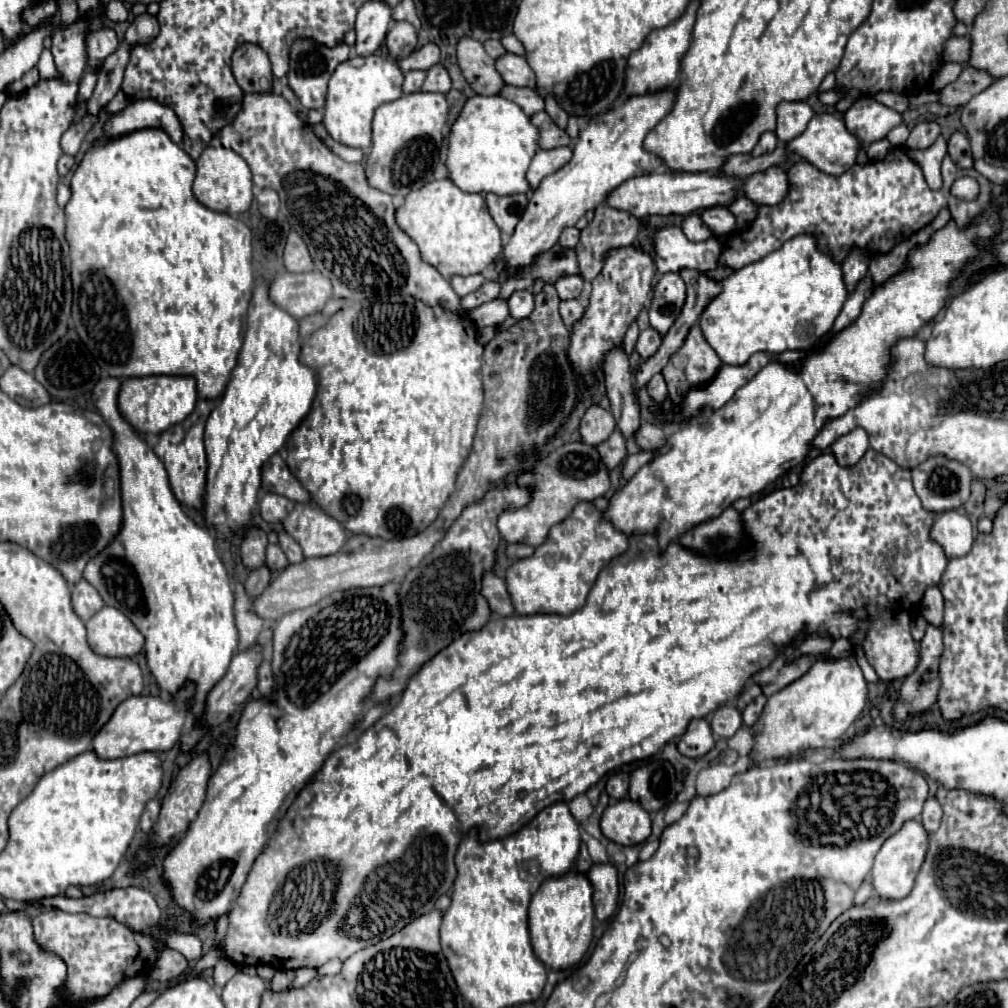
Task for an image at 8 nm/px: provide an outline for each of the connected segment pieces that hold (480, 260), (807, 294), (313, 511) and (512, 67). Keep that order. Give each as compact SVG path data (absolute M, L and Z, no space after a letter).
M449 178L435 180L409 192L397 210L399 228L419 246L421 258L441 276L471 276L483 272L501 254L501 232L489 216L485 198L459 190Z
M795 236L787 240L779 250L767 254L763 260L747 264L735 270L723 282L723 292L711 300L711 304L703 310L701 330L711 348L719 354L725 364L741 366L755 352L771 352L781 354L787 350L809 350L813 348L831 328L835 318L839 316L849 292L843 280L841 264L829 256L829 252L817 248L817 236Z
M295 504L293 512L283 520L283 528L285 528L285 532L289 536L293 536L299 542L299 546L303 548L305 558L331 556L345 542L345 530L343 530L343 526L337 520L333 520L329 514L325 514L321 508L311 506L311 504Z
M505 54L503 58L495 60L497 70L501 72L505 84L511 86L525 86L525 88L537 88L537 78L535 72L529 68L527 60L515 54Z

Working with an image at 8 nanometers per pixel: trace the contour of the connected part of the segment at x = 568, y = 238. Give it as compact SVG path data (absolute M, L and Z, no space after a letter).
M565 228L559 236L559 244L563 248L575 248L577 240L579 240L579 230L577 228Z

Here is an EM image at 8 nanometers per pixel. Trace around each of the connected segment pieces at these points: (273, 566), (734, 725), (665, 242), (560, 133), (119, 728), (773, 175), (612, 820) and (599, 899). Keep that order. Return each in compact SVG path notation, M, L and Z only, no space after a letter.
M269 544L269 548L267 548L267 568L277 572L277 570L285 570L287 566L289 566L289 560L283 554L283 550L279 546Z
M723 704L713 712L711 728L721 738L731 738L743 726L741 712L733 704Z
M665 228L655 234L655 262L661 274L679 272L685 268L695 270L715 270L721 258L721 244L717 238L709 238L705 242L691 242L681 232L681 228Z
M537 112L535 116L531 116L531 122L539 128L541 140L539 146L541 148L559 148L559 146L569 146L573 140L569 138L567 130L557 128L557 124L553 124L553 120L549 118L547 112Z
M187 684L177 696L173 696L169 702L155 698L155 696L131 696L123 700L105 728L97 732L93 738L91 750L97 754L97 758L103 760L113 760L113 758L123 758L131 756L137 752L165 752L171 750L173 744L179 740L181 726L185 722L185 714L189 708L189 700L193 696L193 684Z
M773 166L765 172L757 172L743 182L743 192L757 204L773 206L779 204L789 192L787 172L779 166Z
M623 798L603 812L601 832L615 844L635 846L649 838L651 834L651 818L641 808L641 804Z
M595 864L587 872L589 882L593 884L593 908L597 920L607 920L617 908L619 882L617 870L613 864Z

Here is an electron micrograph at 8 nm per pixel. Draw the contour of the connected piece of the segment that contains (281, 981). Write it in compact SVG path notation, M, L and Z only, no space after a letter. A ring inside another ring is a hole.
M279 970L275 972L273 980L271 980L271 990L279 992L279 990L287 990L293 986L293 978L295 978L295 970Z

